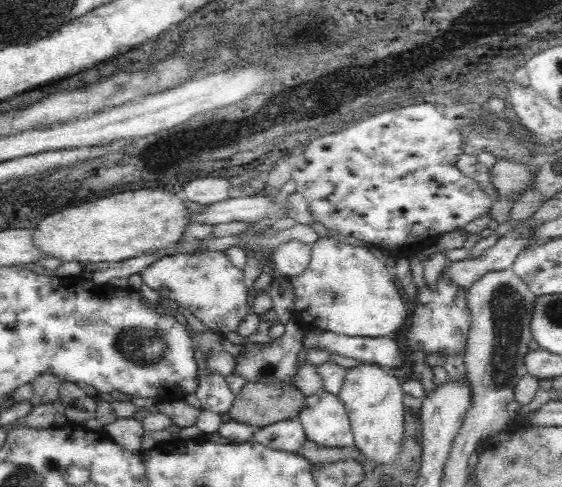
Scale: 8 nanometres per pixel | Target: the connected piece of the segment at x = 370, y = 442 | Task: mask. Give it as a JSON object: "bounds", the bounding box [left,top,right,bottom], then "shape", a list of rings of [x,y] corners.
{"bounds":[339,366,405,465],"shape":[[[358,366],[348,369],[344,386],[339,397],[353,432],[354,446],[364,458],[379,465],[393,465],[401,453],[401,442],[405,436],[405,416],[400,378],[394,377],[389,370],[380,370],[377,366]]]}

